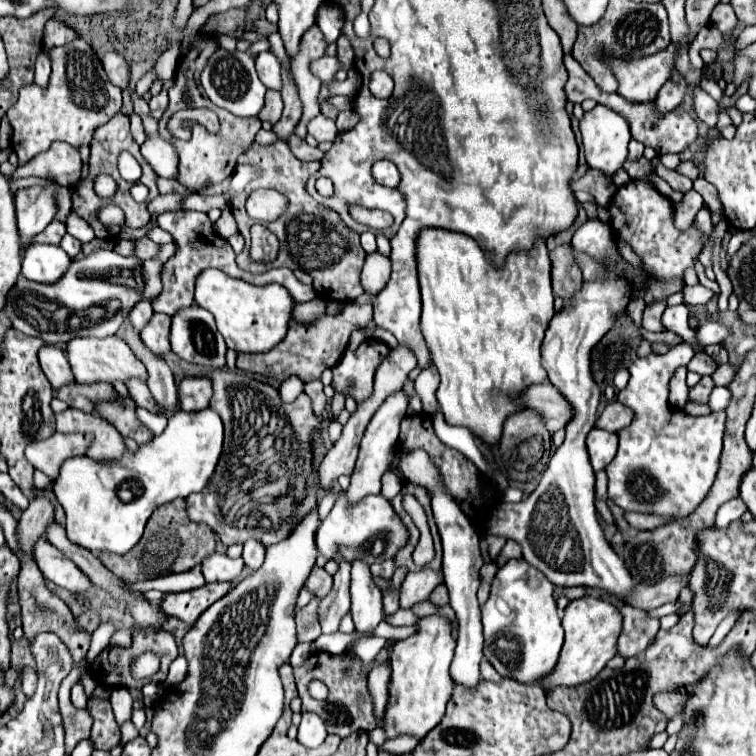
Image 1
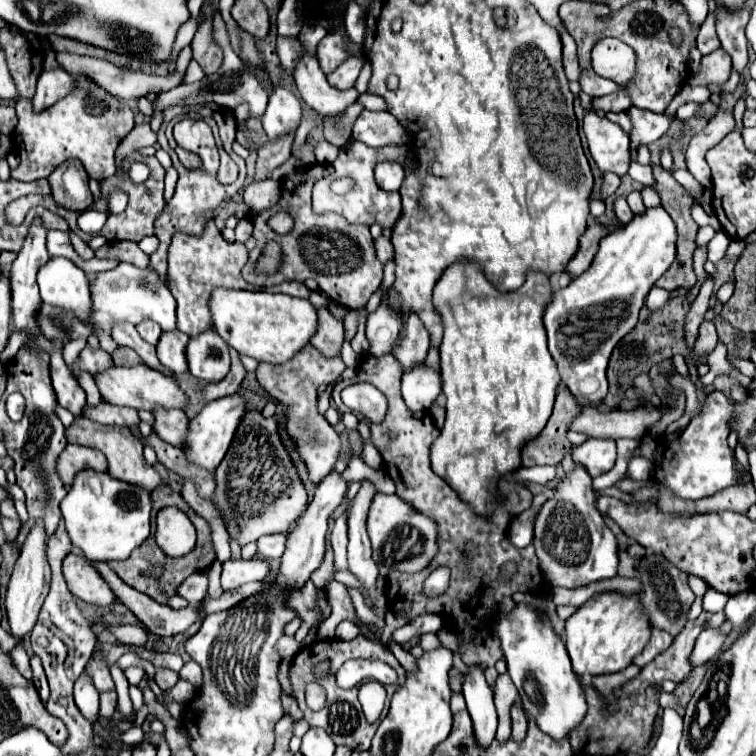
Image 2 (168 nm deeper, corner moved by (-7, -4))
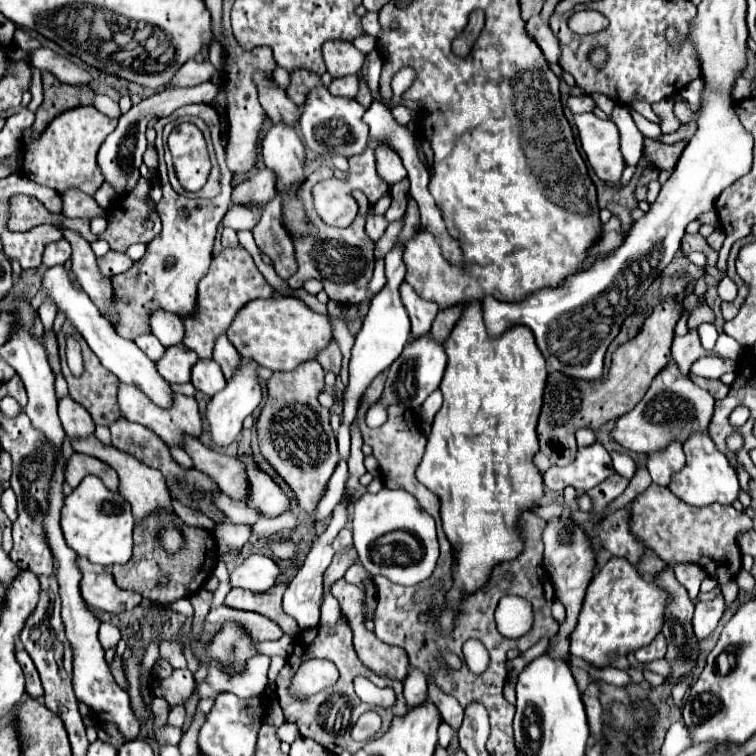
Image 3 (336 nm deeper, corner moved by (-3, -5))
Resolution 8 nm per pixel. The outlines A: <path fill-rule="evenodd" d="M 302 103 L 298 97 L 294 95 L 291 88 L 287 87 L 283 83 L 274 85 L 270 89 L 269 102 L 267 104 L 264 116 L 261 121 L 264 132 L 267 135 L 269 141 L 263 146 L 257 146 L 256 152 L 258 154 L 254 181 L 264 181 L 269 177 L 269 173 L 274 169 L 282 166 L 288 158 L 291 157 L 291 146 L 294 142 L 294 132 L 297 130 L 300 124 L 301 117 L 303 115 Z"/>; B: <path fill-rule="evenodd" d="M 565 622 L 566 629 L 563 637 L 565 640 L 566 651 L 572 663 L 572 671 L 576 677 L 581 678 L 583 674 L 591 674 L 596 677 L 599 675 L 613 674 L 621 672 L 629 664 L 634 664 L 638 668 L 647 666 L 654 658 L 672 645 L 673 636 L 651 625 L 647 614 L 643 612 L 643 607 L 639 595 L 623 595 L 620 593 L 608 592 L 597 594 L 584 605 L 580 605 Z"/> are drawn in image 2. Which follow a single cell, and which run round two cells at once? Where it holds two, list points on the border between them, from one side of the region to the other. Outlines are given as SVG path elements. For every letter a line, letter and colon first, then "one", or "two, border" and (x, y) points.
A: two, border (293, 133), (285, 133), (269, 141)
B: two, border (651, 625), (649, 638), (643, 648), (631, 660), (633, 663)

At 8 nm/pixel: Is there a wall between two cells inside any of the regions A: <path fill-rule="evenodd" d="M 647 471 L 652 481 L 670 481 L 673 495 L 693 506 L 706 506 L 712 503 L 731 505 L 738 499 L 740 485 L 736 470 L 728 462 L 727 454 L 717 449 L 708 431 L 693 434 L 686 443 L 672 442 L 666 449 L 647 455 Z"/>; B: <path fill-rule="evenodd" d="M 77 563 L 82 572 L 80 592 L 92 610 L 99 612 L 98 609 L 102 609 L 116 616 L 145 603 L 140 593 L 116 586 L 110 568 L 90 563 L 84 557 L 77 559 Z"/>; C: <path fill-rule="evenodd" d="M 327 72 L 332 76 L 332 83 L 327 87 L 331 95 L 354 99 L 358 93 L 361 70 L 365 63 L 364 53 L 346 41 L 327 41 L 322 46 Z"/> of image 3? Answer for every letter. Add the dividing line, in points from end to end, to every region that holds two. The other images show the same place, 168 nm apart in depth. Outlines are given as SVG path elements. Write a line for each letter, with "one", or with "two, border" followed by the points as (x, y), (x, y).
A: two, border (683, 444), (684, 465), (670, 478), (670, 481)
B: one
C: two, border (360, 75), (347, 74), (333, 78)

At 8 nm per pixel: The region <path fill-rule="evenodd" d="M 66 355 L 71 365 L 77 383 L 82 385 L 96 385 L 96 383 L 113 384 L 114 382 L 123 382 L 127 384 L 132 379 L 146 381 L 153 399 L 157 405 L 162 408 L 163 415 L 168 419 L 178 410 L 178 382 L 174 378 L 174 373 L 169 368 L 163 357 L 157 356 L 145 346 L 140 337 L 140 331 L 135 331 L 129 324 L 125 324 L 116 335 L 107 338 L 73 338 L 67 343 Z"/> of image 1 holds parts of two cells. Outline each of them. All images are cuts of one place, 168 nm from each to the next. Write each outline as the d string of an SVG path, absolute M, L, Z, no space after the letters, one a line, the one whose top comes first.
M125 324L117 333L133 350L138 360L141 360L148 370L146 381L153 399L162 408L163 415L168 419L178 410L178 382L163 357L157 356L145 346L140 337L140 331L135 331L129 324Z
M118 335L107 338L73 338L67 343L66 355L71 365L77 383L82 385L96 385L96 383L113 384L123 382L127 384L132 379L148 381L148 370L141 360L137 359L125 341Z

